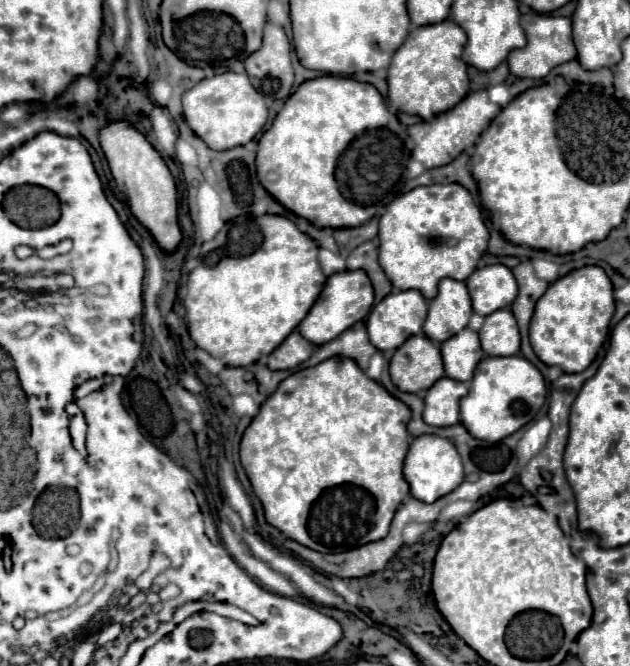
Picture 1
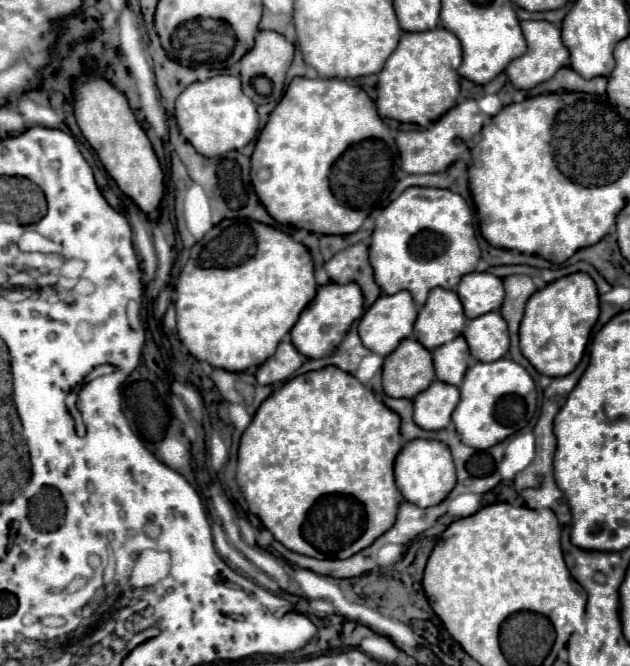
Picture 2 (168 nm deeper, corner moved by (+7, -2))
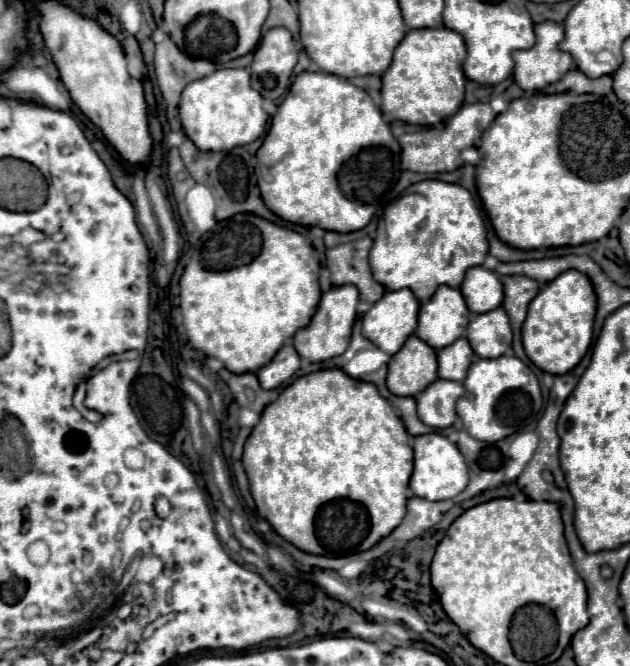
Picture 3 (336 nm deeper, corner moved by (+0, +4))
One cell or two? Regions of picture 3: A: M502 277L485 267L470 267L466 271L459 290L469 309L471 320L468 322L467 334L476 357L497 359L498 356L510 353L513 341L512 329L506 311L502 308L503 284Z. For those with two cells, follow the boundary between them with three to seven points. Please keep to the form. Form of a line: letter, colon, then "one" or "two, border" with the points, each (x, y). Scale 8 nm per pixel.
A: two, border (501, 306), (486, 311), (471, 315)

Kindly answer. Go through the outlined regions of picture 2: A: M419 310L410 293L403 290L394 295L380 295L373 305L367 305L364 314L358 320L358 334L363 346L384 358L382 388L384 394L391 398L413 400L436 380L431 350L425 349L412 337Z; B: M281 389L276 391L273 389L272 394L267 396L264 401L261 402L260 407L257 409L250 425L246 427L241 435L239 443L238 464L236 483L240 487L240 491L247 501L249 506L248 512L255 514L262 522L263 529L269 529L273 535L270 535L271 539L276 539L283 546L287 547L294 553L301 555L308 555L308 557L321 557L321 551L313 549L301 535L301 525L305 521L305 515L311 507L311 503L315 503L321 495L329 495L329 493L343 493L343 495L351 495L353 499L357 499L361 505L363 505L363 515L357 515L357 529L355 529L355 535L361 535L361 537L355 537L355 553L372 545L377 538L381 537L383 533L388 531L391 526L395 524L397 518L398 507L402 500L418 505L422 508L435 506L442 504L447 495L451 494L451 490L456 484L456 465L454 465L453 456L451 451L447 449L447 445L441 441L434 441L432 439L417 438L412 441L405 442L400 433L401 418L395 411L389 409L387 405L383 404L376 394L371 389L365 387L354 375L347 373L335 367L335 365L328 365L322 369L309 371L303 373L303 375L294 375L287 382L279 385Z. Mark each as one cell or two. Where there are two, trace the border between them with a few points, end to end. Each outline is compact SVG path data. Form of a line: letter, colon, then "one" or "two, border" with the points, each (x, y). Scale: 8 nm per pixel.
A: two, border (411, 337), (403, 338), (383, 357)
B: two, border (405, 442), (397, 453), (393, 464), (396, 489), (403, 498)

